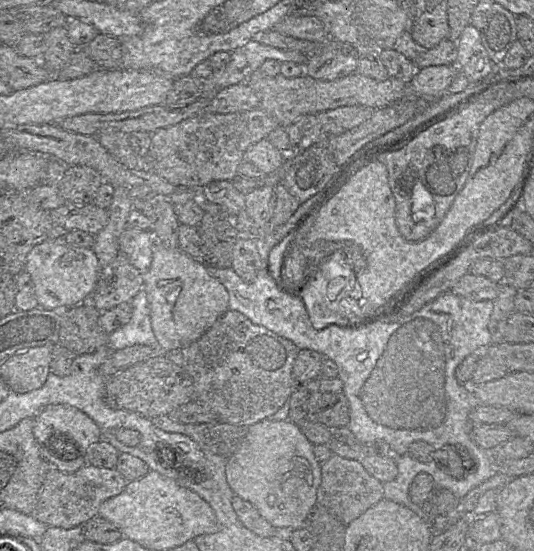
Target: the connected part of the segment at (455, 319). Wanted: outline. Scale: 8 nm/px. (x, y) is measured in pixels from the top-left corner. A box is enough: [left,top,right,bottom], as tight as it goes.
[206,266,497,520]

